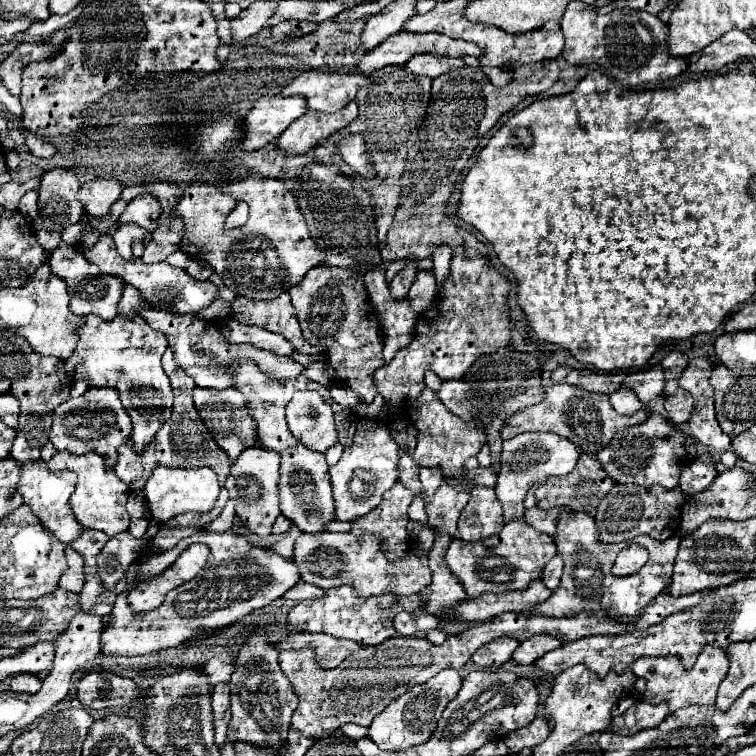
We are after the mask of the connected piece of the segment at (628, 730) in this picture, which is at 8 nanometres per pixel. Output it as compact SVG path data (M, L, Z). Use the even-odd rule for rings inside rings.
M641 701L638 702L638 704L634 704L632 710L637 710L637 720L625 720L623 726L621 726L621 718L615 718L615 720L611 722L613 732L623 734L623 736L635 734L635 732L639 732L639 730L659 726L659 724L669 716L669 704L667 704L667 702L649 704Z

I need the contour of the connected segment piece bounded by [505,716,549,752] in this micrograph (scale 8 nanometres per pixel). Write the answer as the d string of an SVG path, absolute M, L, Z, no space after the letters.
M535 718L529 726L521 728L521 730L515 730L511 734L505 736L505 744L511 748L511 752L519 752L523 748L533 748L537 746L539 742L543 742L549 734L549 726L547 726L547 720L545 718Z

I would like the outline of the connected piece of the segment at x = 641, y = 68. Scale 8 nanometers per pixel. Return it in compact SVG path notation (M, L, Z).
M571 2L561 18L561 30L565 34L565 50L563 58L569 64L599 64L603 66L613 78L617 78L623 86L635 88L645 82L657 82L667 80L673 76L679 76L683 70L687 70L687 60L669 56L665 44L667 44L667 24L663 24L655 14L643 12L643 10L613 10L607 16L597 16L595 10L583 2Z

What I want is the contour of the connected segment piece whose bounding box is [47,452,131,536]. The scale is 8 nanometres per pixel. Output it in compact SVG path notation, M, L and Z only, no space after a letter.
M57 452L47 466L51 470L71 470L77 474L77 488L71 494L69 506L77 518L77 522L85 528L95 528L105 532L107 536L115 536L129 528L129 514L125 510L125 502L129 498L129 486L117 478L115 472L107 472L103 458L95 452L87 452L83 456L75 456L71 452Z

